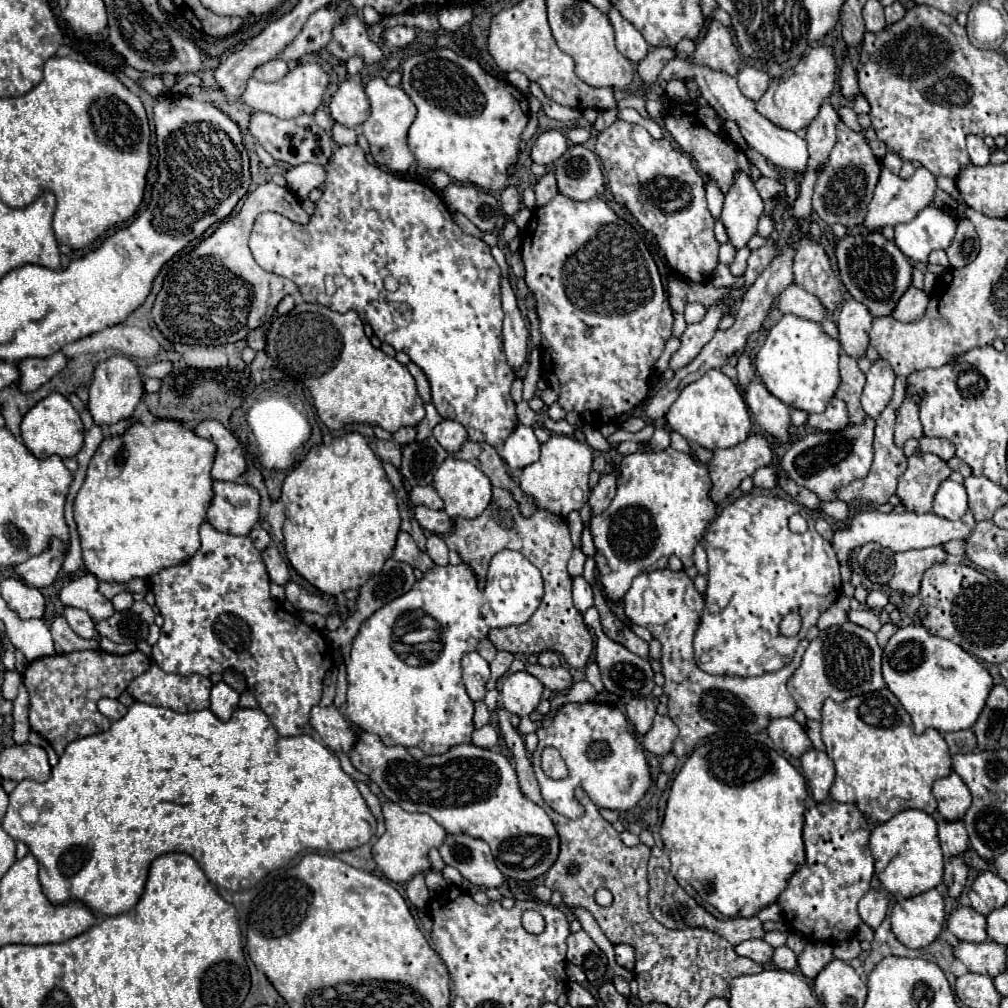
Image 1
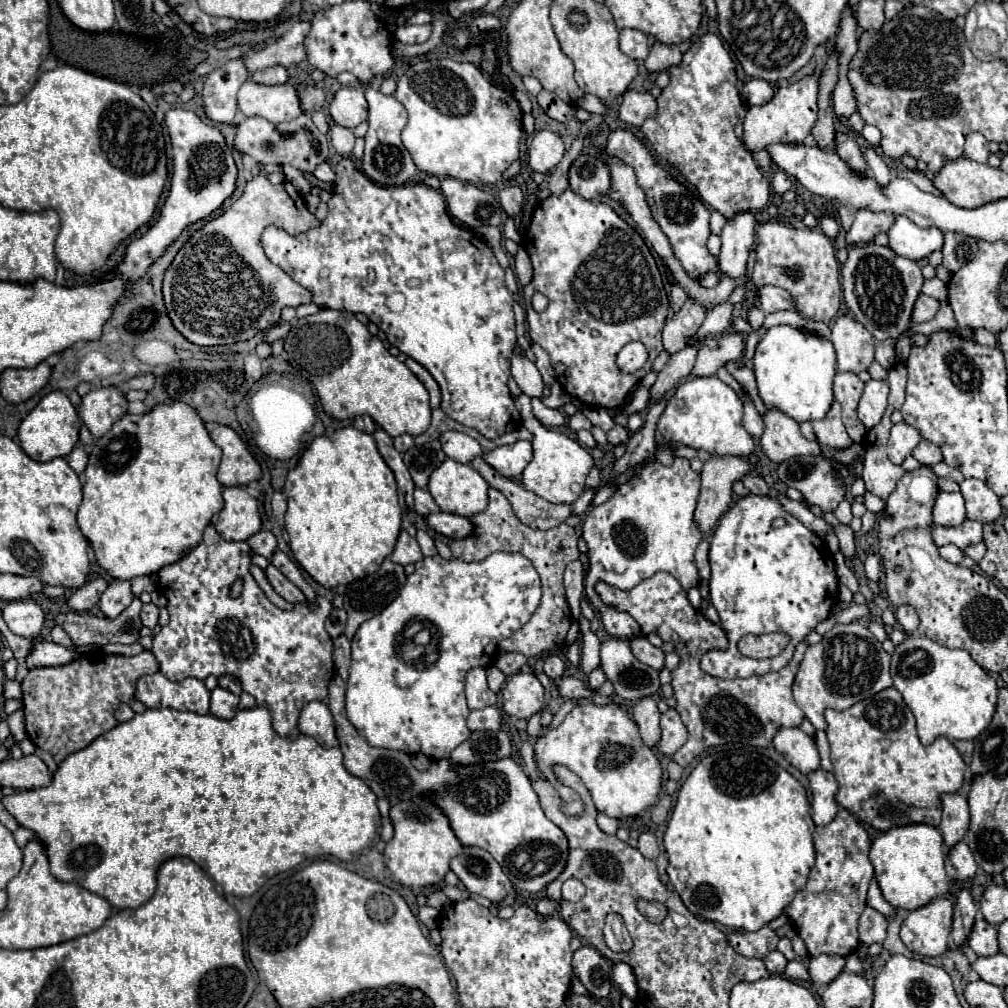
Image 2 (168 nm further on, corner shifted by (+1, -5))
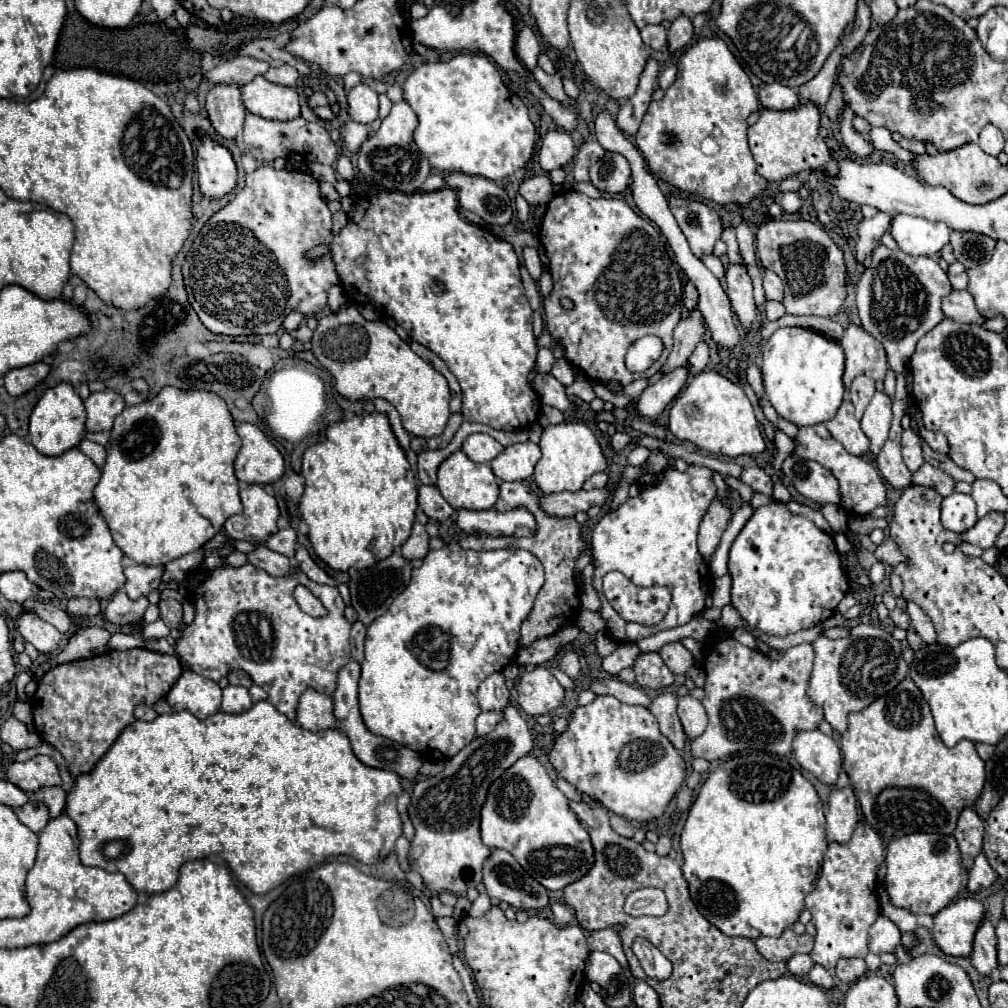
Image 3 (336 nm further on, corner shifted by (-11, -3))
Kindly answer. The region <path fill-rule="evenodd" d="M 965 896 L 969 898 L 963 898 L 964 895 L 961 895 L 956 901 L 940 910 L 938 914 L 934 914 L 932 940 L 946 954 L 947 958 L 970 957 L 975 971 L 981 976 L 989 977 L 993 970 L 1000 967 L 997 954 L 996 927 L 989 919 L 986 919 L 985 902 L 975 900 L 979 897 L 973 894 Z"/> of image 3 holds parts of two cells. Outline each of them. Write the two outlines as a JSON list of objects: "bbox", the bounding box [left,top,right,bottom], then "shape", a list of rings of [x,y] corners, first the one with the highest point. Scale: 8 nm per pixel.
[{"bbox":[932,894,986,958],"shape":[[[973,894],[965,896],[969,898],[963,898],[964,895],[961,895],[938,914],[934,914],[932,940],[947,958],[970,957],[976,930],[983,919],[986,919],[985,902],[975,900],[979,897]]]},{"bbox":[970,919,1000,977],"shape":[[[983,919],[976,930],[973,951],[970,955],[971,964],[981,976],[989,977],[1000,967],[997,954],[996,927],[989,919]]]}]

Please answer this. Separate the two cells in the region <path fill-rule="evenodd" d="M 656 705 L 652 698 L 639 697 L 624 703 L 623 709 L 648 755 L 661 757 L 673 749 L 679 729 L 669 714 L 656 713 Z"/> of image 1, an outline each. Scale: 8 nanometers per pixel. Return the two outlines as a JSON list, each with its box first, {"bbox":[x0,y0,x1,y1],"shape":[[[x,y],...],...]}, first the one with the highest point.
[{"bbox":[623,697,657,737],"shape":[[[639,697],[624,703],[623,709],[639,737],[648,734],[656,716],[657,703],[652,698]]]},{"bbox":[640,714,678,757],"shape":[[[656,714],[652,728],[640,740],[648,755],[661,757],[671,752],[678,735],[678,726],[670,719],[669,714]]]}]

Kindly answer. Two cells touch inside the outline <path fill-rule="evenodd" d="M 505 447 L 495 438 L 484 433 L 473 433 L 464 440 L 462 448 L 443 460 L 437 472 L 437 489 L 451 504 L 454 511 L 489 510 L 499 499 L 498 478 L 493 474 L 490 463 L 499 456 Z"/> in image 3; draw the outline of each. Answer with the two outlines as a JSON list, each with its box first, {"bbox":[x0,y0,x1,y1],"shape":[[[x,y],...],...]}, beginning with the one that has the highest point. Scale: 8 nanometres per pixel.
[{"bbox":[460,433,505,463],"shape":[[[473,433],[464,440],[460,448],[473,462],[491,463],[496,456],[499,456],[505,447],[497,442],[495,438],[484,433]]]},{"bbox":[437,450,499,511],"shape":[[[457,450],[451,456],[443,460],[437,472],[437,489],[443,498],[451,504],[454,511],[466,510],[489,510],[494,508],[499,499],[498,478],[493,474],[490,463],[473,462],[468,456]]]}]

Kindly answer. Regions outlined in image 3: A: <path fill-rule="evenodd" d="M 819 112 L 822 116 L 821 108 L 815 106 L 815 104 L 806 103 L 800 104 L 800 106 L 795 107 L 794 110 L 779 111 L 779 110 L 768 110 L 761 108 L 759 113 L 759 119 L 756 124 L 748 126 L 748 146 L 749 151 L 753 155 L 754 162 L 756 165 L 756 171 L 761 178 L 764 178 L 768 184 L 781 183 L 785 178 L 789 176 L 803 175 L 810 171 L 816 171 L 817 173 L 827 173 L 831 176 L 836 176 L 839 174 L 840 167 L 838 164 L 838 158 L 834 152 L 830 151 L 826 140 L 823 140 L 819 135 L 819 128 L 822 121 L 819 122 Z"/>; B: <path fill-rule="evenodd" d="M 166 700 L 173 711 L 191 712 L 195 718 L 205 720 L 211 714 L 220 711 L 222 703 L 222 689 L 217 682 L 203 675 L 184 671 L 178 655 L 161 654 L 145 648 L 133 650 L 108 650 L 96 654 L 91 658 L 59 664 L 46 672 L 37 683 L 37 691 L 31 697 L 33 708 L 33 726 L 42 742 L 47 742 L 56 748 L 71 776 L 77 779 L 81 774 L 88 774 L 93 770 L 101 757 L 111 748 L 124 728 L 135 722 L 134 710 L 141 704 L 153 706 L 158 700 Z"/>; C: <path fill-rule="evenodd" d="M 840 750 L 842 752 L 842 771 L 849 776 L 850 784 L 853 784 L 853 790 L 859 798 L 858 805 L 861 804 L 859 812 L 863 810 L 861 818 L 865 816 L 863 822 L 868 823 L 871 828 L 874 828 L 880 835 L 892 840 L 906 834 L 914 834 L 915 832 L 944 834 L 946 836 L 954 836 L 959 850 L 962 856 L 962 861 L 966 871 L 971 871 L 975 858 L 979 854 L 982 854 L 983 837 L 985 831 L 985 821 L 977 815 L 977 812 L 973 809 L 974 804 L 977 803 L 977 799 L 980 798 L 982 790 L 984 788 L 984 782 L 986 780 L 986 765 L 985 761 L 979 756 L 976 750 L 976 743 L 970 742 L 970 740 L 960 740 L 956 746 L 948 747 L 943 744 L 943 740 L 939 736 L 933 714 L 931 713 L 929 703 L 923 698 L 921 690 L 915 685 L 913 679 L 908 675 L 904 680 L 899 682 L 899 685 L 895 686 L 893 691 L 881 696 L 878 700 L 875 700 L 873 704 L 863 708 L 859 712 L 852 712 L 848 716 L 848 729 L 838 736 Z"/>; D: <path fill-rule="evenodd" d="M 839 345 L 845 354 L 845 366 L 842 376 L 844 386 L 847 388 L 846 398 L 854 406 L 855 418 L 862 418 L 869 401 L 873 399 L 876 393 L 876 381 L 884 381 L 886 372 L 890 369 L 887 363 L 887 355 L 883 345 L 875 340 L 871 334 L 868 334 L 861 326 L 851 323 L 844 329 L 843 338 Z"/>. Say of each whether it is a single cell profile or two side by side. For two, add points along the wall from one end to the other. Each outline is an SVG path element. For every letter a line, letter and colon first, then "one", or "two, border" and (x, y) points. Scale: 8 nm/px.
A: one
B: two, border (184, 671), (172, 684), (164, 699)
C: two, border (972, 808), (968, 806), (960, 813), (952, 834)
D: two, border (875, 381), (864, 374), (860, 374), (851, 381), (847, 388)

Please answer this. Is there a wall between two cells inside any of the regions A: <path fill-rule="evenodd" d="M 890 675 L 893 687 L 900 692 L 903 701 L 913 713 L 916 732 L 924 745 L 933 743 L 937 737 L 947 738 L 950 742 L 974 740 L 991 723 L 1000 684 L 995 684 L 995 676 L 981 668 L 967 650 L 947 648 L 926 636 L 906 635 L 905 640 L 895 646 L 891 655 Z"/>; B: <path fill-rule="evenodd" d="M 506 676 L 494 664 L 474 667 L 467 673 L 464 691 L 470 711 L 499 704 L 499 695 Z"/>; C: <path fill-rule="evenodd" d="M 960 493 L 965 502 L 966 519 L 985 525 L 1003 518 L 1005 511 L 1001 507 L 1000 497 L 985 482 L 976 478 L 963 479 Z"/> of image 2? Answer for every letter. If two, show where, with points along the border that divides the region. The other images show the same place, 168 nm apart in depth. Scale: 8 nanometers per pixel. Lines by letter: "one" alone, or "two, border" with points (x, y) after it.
A: one
B: two, border (486, 667), (485, 679), (487, 685), (498, 696)
C: one

